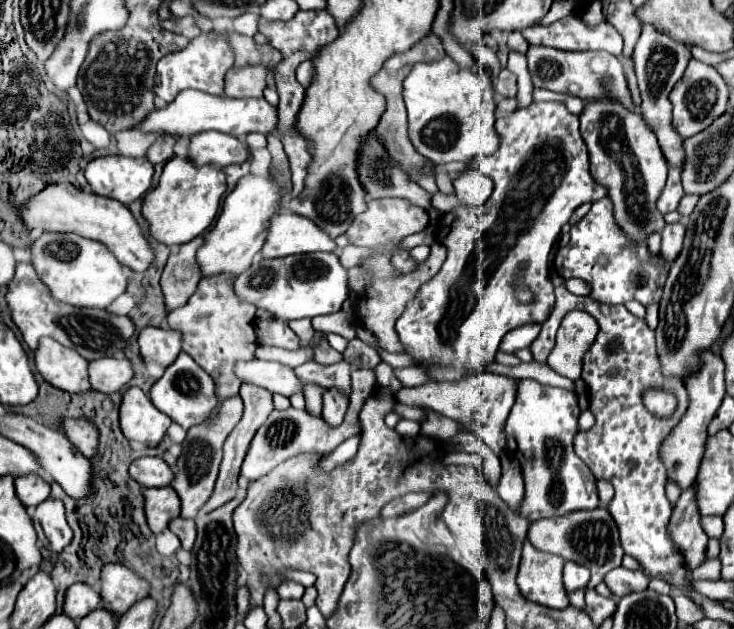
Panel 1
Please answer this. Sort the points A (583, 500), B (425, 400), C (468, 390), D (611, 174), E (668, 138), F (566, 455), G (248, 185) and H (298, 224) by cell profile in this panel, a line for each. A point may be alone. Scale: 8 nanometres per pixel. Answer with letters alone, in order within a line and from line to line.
A F
B C
D
E
G
H

